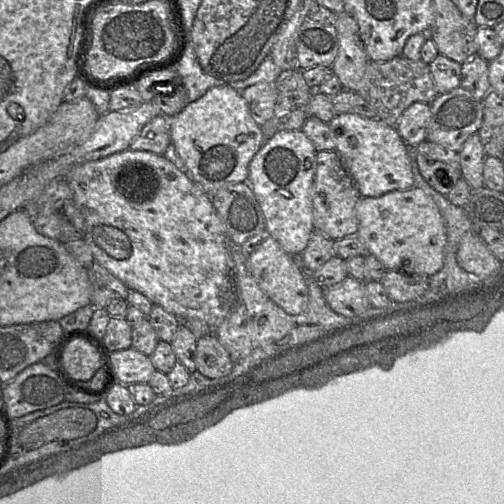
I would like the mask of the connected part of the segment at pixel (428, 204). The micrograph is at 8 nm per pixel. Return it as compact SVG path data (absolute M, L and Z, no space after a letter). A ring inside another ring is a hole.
M419 187L394 190L379 197L361 197L357 204L357 236L387 271L406 274L433 275L443 266L446 229L439 209L433 199Z

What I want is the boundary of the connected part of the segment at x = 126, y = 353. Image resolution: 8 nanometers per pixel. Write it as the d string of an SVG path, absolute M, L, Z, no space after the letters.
M133 347L112 351L111 359L118 382L124 385L149 383L156 371L151 357Z

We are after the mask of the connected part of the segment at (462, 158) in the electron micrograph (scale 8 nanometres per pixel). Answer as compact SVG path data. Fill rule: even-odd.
M478 133L470 135L459 151L459 163L462 177L472 189L484 186L483 168L487 156Z

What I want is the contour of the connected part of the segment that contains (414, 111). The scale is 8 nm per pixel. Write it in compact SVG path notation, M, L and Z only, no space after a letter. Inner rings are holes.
M414 102L400 116L396 129L411 148L426 140L430 121L430 103Z

